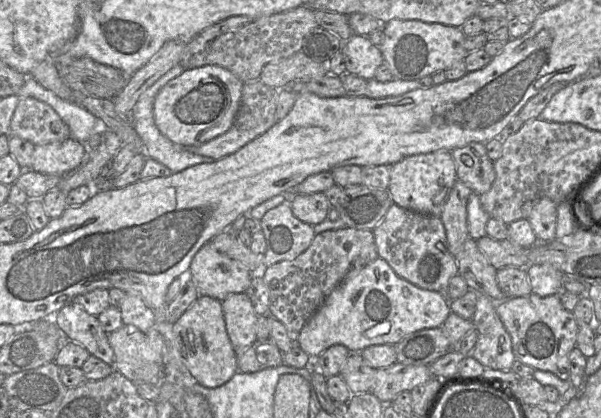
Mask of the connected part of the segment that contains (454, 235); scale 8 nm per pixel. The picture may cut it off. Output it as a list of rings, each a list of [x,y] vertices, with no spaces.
[[[457,180],[439,216],[446,232],[449,252],[455,257],[469,236],[467,224],[467,204],[472,190]]]

